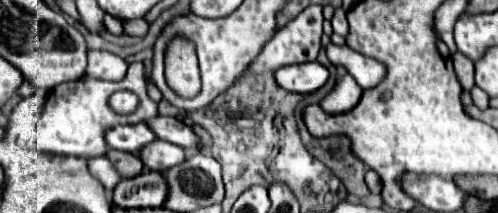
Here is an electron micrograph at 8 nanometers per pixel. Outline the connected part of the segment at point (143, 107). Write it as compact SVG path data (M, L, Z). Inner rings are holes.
M130 63L128 73L122 81L104 81L96 79L90 75L84 75L76 81L62 83L54 87L44 103L44 109L40 113L38 125L32 131L28 145L32 149L44 151L44 153L54 153L54 155L78 155L78 157L100 157L106 153L106 141L102 141L102 133L106 133L108 127L114 125L124 125L124 123L142 123L150 117L156 117L158 109L156 103L148 97L146 93L146 75L144 75L144 65L142 63ZM114 91L132 91L138 95L140 103L134 113L130 115L120 115L114 113L112 107L108 105L108 97Z

